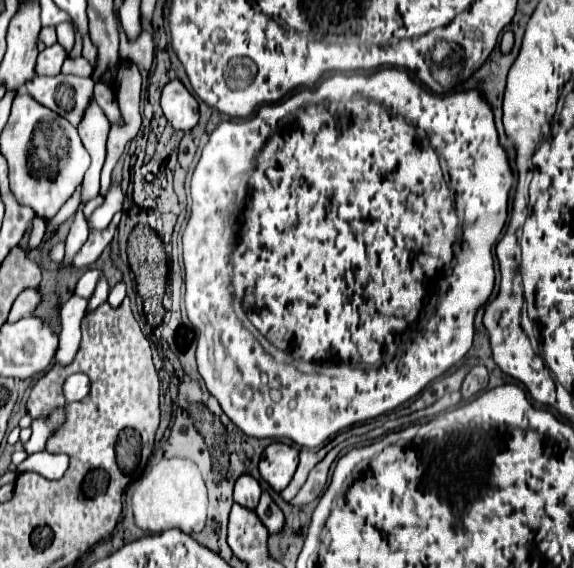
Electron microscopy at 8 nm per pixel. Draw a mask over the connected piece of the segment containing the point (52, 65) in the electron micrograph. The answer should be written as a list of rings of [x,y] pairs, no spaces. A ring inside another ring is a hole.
[[[56,42],[50,48],[44,48],[38,54],[38,64],[36,64],[36,74],[46,74],[46,76],[56,76],[60,74],[60,68],[64,60],[68,58],[68,52]]]

